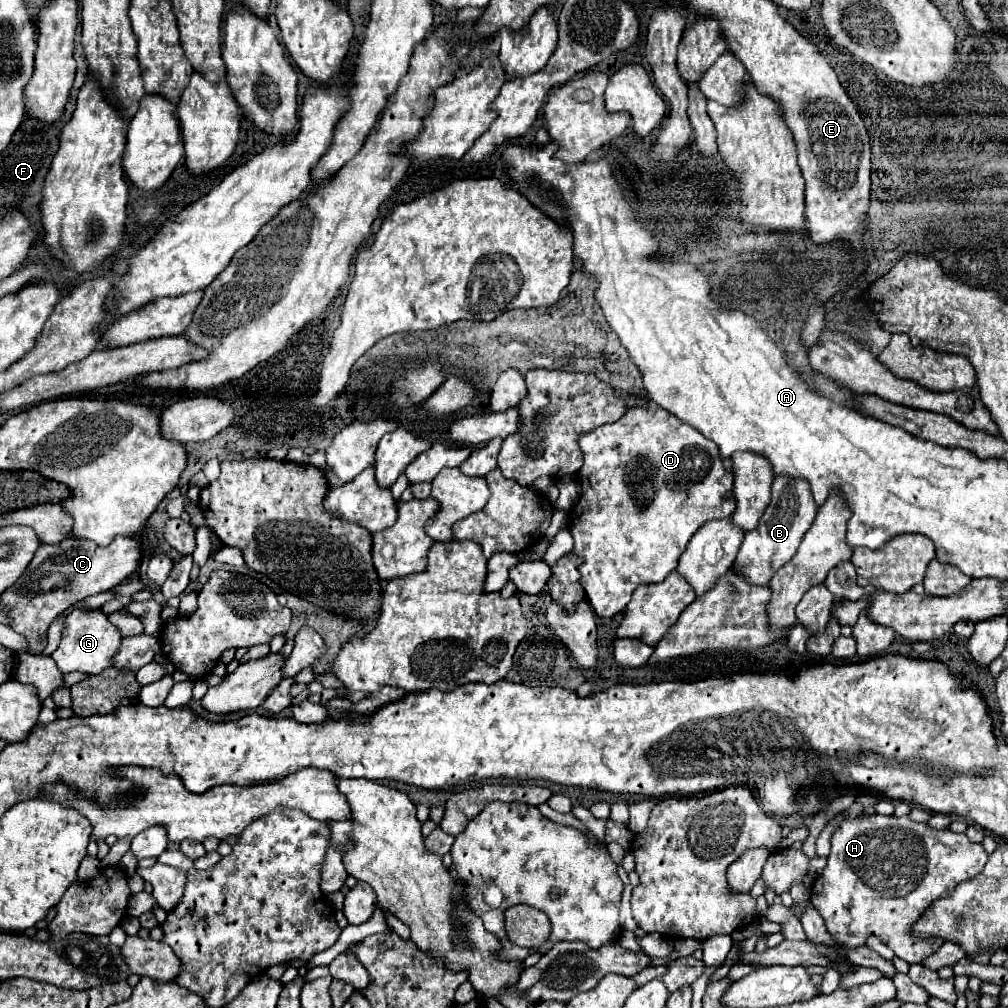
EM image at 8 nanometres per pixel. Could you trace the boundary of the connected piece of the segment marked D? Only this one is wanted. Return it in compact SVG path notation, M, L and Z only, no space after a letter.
M630 407L616 423L612 425L602 425L602 427L596 427L594 431L588 431L584 435L578 437L578 445L584 453L584 463L580 467L580 471L576 473L578 477L578 483L582 487L582 493L580 493L580 499L578 503L572 507L570 511L570 533L574 537L574 549L570 551L570 555L576 555L576 557L582 557L584 563L580 565L580 583L586 591L586 599L590 603L590 607L594 609L596 615L600 617L612 617L616 615L618 611L622 611L630 597L632 597L632 591L642 583L658 583L658 581L664 581L674 569L676 569L676 563L678 563L678 557L684 553L690 537L708 521L712 519L726 519L734 513L734 507L736 507L736 499L734 499L734 493L732 493L732 483L734 483L734 475L732 475L732 461L724 461L720 459L718 455L718 447L706 439L700 431L688 427L686 423L680 423L680 419L676 419L676 415L664 411L664 409L644 409L644 407Z

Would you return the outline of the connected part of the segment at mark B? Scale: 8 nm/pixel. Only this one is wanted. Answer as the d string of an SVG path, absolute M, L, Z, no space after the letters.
M774 479L772 501L766 507L758 527L744 535L732 571L742 575L744 581L750 585L756 587L768 585L772 575L794 557L814 517L816 517L816 505L812 503L812 495L808 495L808 483L800 483L800 479Z

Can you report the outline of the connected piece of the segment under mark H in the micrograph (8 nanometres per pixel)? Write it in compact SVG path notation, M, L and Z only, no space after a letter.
M868 815L846 819L832 835L828 865L812 883L810 901L820 911L836 947L850 951L866 945L866 939L876 935L896 957L906 963L922 963L936 953L944 941L936 937L910 937L912 921L956 883L978 875L986 861L988 853L984 847L970 843L964 833L932 829L910 817Z

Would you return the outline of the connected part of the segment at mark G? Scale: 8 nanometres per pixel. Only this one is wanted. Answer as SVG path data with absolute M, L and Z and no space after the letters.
M74 609L64 619L62 641L60 641L58 649L52 653L52 659L56 661L56 665L62 673L80 671L80 673L94 675L94 673L104 671L106 667L110 667L110 659L118 651L120 639L122 639L120 631L108 621L108 617L100 609L94 609L94 611Z

